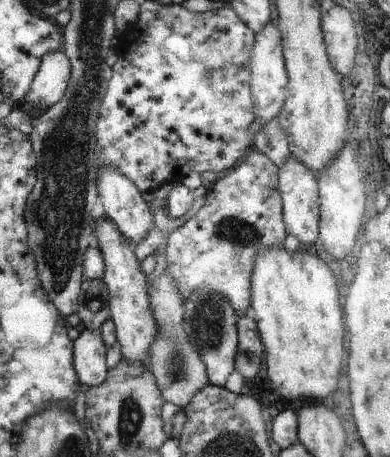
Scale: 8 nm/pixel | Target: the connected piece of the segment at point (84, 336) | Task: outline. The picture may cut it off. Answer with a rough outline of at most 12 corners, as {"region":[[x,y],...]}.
{"region":[[85,328],[73,342],[78,382],[106,380],[107,346],[101,332]]}

